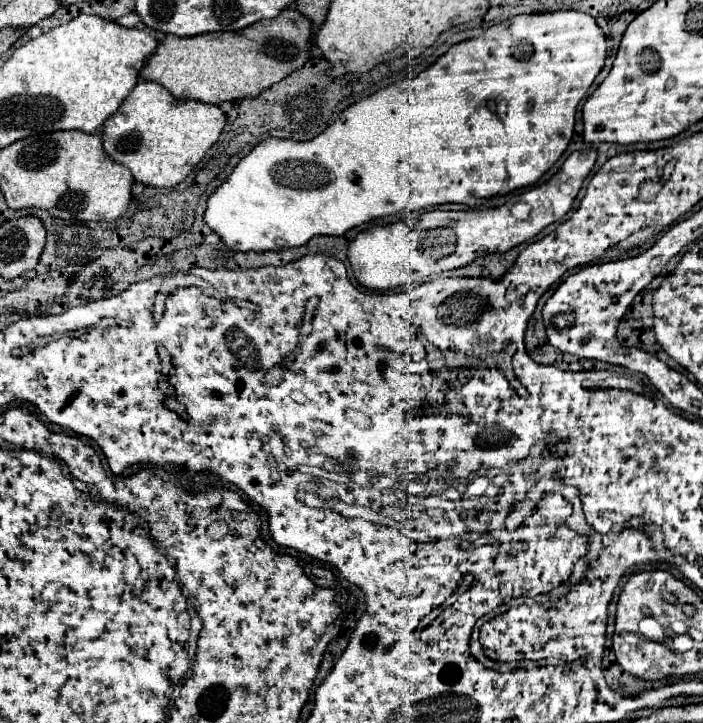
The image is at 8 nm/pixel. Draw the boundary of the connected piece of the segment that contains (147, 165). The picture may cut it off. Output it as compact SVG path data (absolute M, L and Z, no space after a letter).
M140 81L124 99L118 113L104 123L102 139L106 153L116 163L126 165L136 181L152 187L174 187L182 183L190 175L190 171L202 161L206 151L218 141L224 125L226 115L218 105L208 105L200 101L178 101L162 85L156 85L152 81Z

